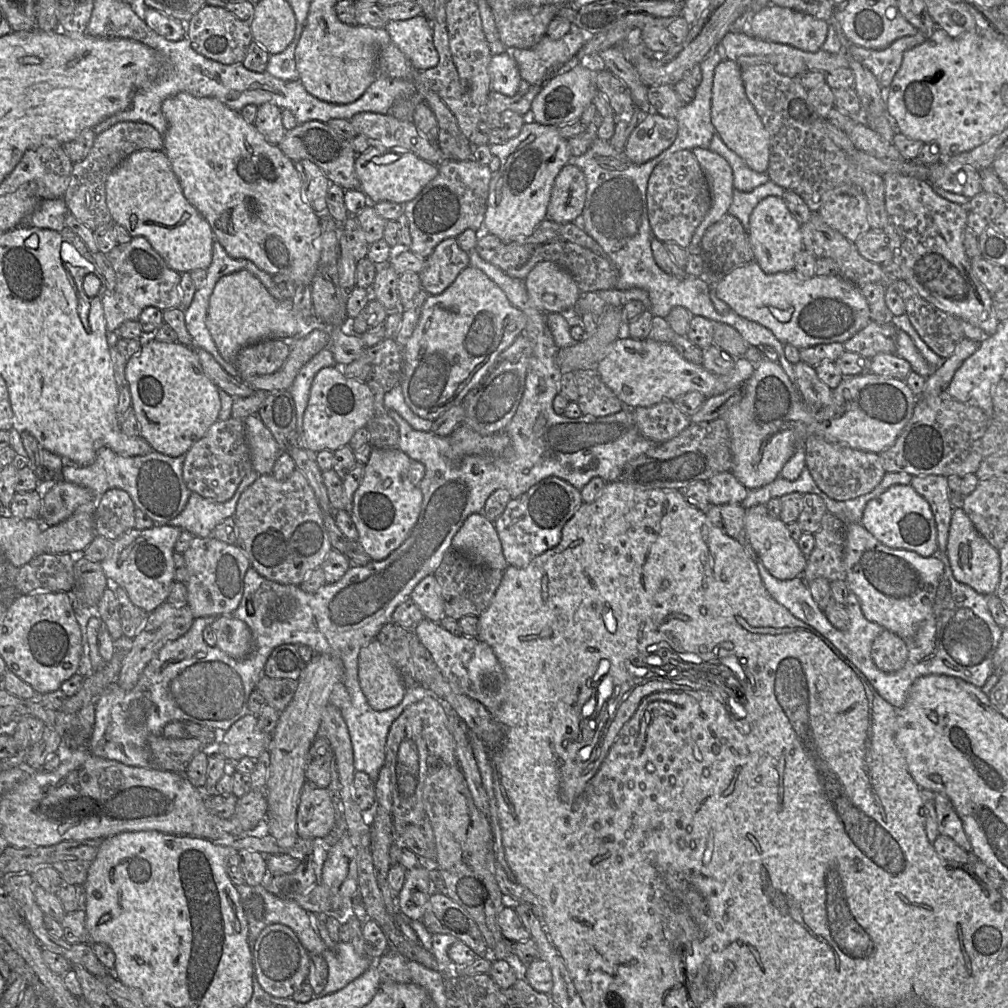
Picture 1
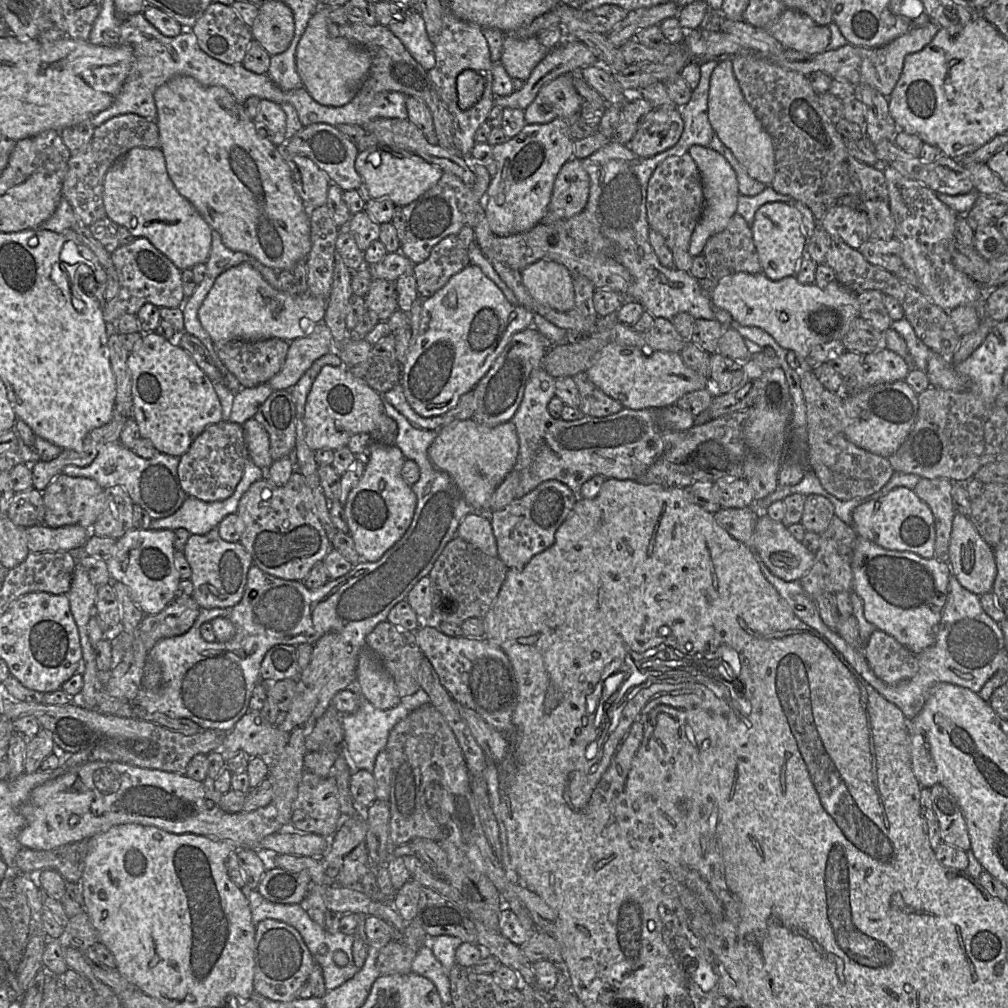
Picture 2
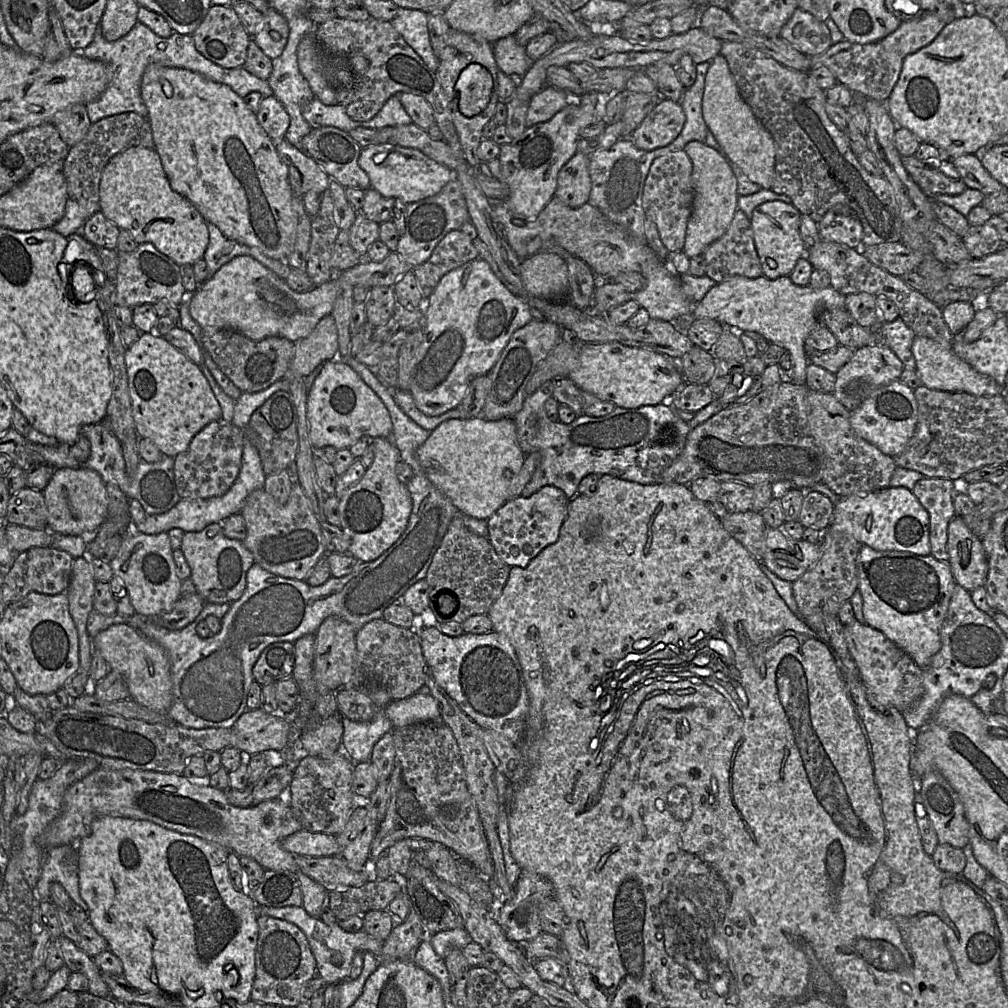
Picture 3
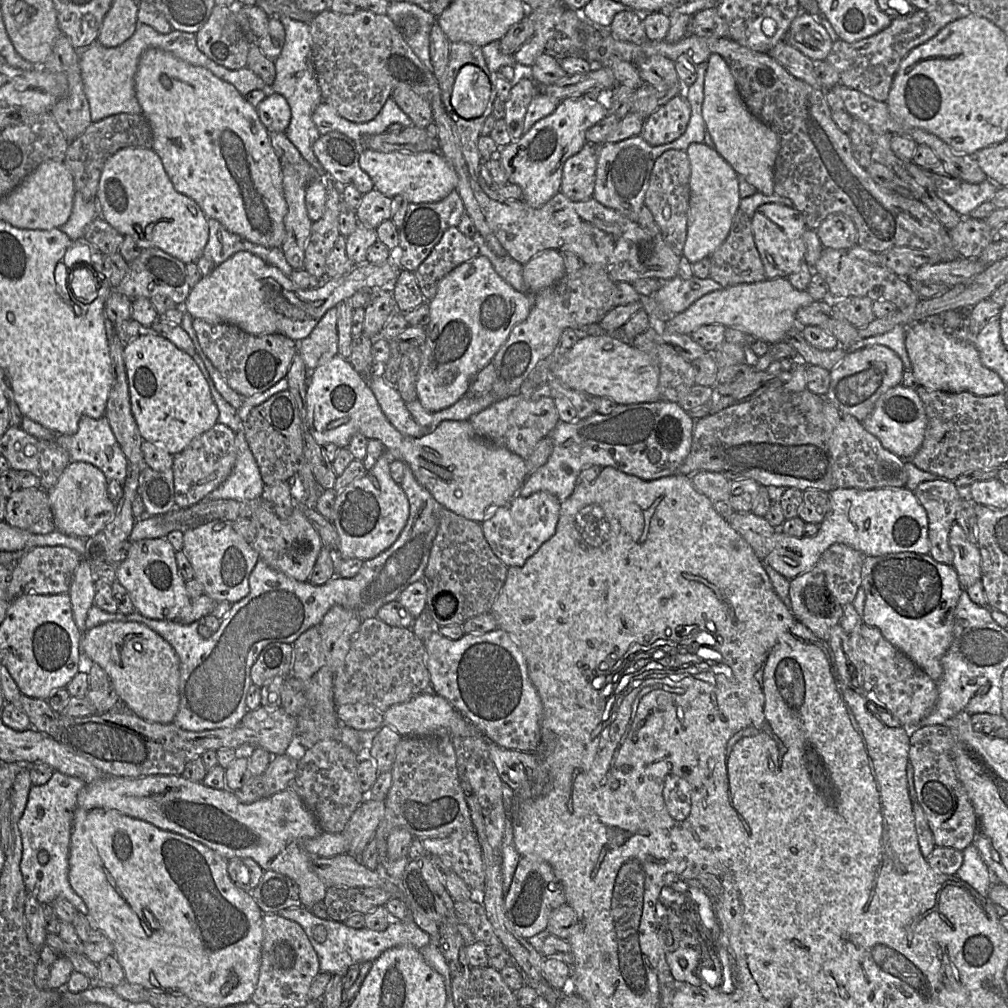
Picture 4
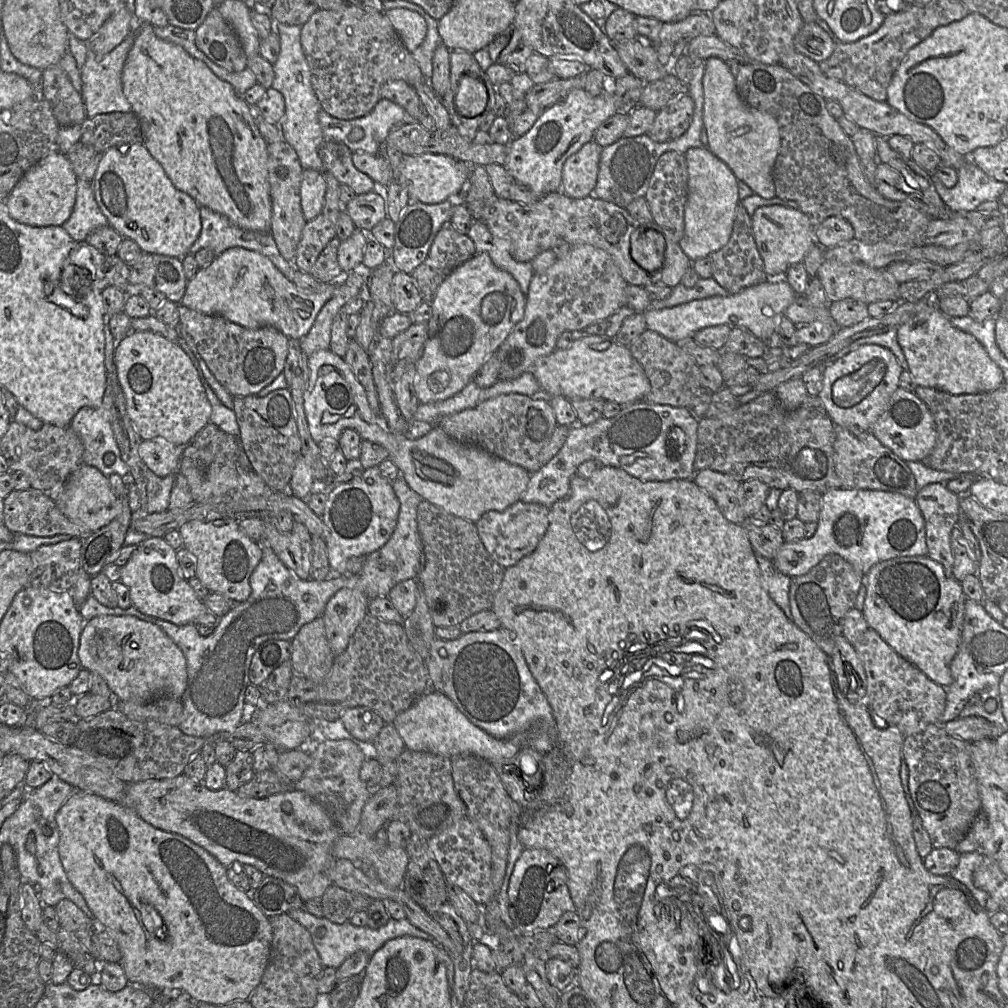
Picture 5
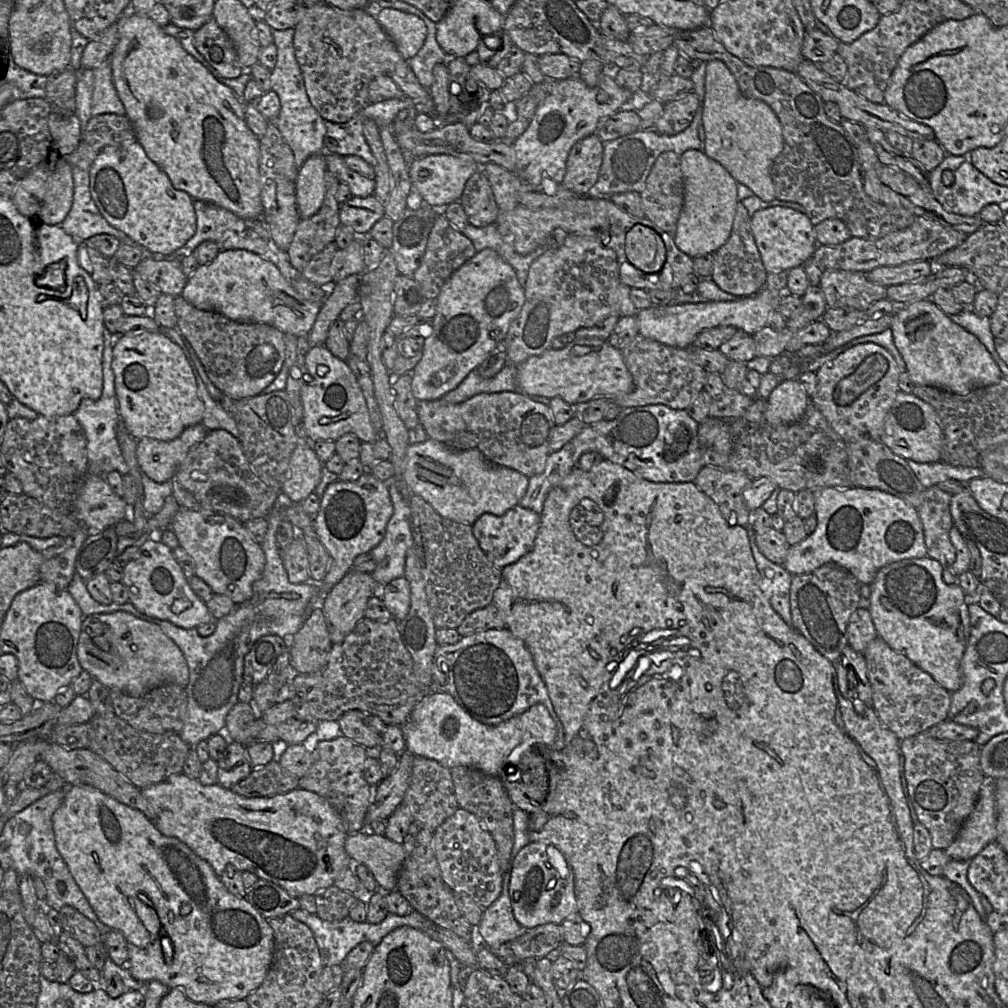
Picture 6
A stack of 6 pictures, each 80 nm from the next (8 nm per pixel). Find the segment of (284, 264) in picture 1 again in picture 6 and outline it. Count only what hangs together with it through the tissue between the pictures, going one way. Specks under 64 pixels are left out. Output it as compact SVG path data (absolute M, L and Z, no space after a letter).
M128 11L116 23L118 26L118 42L109 56L113 81L118 96L125 107L125 115L130 120L137 141L143 146L147 156L168 175L175 189L188 193L193 200L217 205L243 219L261 220L264 209L261 201L261 177L259 172L260 142L246 123L244 101L236 96L229 86L215 78L202 63L188 53L178 39L165 33L163 28L149 17L134 11Z

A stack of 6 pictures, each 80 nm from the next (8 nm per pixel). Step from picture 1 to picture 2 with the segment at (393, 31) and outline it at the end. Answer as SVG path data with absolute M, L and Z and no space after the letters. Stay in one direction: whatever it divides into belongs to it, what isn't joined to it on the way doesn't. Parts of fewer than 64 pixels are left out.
M417 8L408 10L403 21L392 20L387 27L426 71L434 68L434 45L428 37L424 19Z

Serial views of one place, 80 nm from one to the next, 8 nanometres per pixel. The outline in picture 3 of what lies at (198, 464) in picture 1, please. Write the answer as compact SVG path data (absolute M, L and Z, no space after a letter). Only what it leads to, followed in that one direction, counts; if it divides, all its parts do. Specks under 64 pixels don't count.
M222 419L204 427L188 449L175 457L174 478L181 499L211 498L224 495L237 479L242 465L245 431Z

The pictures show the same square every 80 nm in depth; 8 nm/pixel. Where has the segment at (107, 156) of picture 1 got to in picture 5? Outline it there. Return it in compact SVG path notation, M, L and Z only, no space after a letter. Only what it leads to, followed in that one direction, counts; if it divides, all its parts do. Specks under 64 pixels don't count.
M110 112L86 118L81 124L82 136L66 155L72 164L77 178L89 181L95 176L98 164L111 147L123 150L126 146L139 143L143 144L143 132L139 118L134 112Z

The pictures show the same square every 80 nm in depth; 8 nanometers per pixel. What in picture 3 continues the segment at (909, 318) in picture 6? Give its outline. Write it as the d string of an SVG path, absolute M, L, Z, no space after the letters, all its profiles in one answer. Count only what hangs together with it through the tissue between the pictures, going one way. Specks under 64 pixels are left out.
M916 336L911 346L915 358L915 372L923 386L929 389L966 392L975 396L994 396L1004 394L1006 386L998 384L992 377L973 369L967 362L956 355L952 347L922 336Z

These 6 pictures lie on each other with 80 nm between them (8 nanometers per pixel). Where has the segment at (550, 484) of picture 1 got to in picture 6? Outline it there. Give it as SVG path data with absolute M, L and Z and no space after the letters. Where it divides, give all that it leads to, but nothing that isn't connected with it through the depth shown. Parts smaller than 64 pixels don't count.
M517 504L501 516L491 513L482 514L472 528L473 534L487 558L496 567L502 569L506 565L518 561L532 549L539 526L540 514Z

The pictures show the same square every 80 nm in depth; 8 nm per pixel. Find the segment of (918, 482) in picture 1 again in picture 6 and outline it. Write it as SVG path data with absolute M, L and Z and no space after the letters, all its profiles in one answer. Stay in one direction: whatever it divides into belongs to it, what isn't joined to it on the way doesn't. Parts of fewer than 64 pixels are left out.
M936 485L931 486L924 490L923 501L916 508L923 528L926 556L940 563L943 581L948 585L957 581L957 576L952 571L955 549L949 539L953 525L950 514L951 496Z

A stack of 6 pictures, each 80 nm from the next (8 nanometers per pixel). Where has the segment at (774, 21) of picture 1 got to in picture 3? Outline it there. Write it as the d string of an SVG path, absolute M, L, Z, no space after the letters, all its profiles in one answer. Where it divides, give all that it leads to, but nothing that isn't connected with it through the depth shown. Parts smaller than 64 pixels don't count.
M797 8L782 27L779 37L807 56L823 54L832 46L827 25L811 13Z

